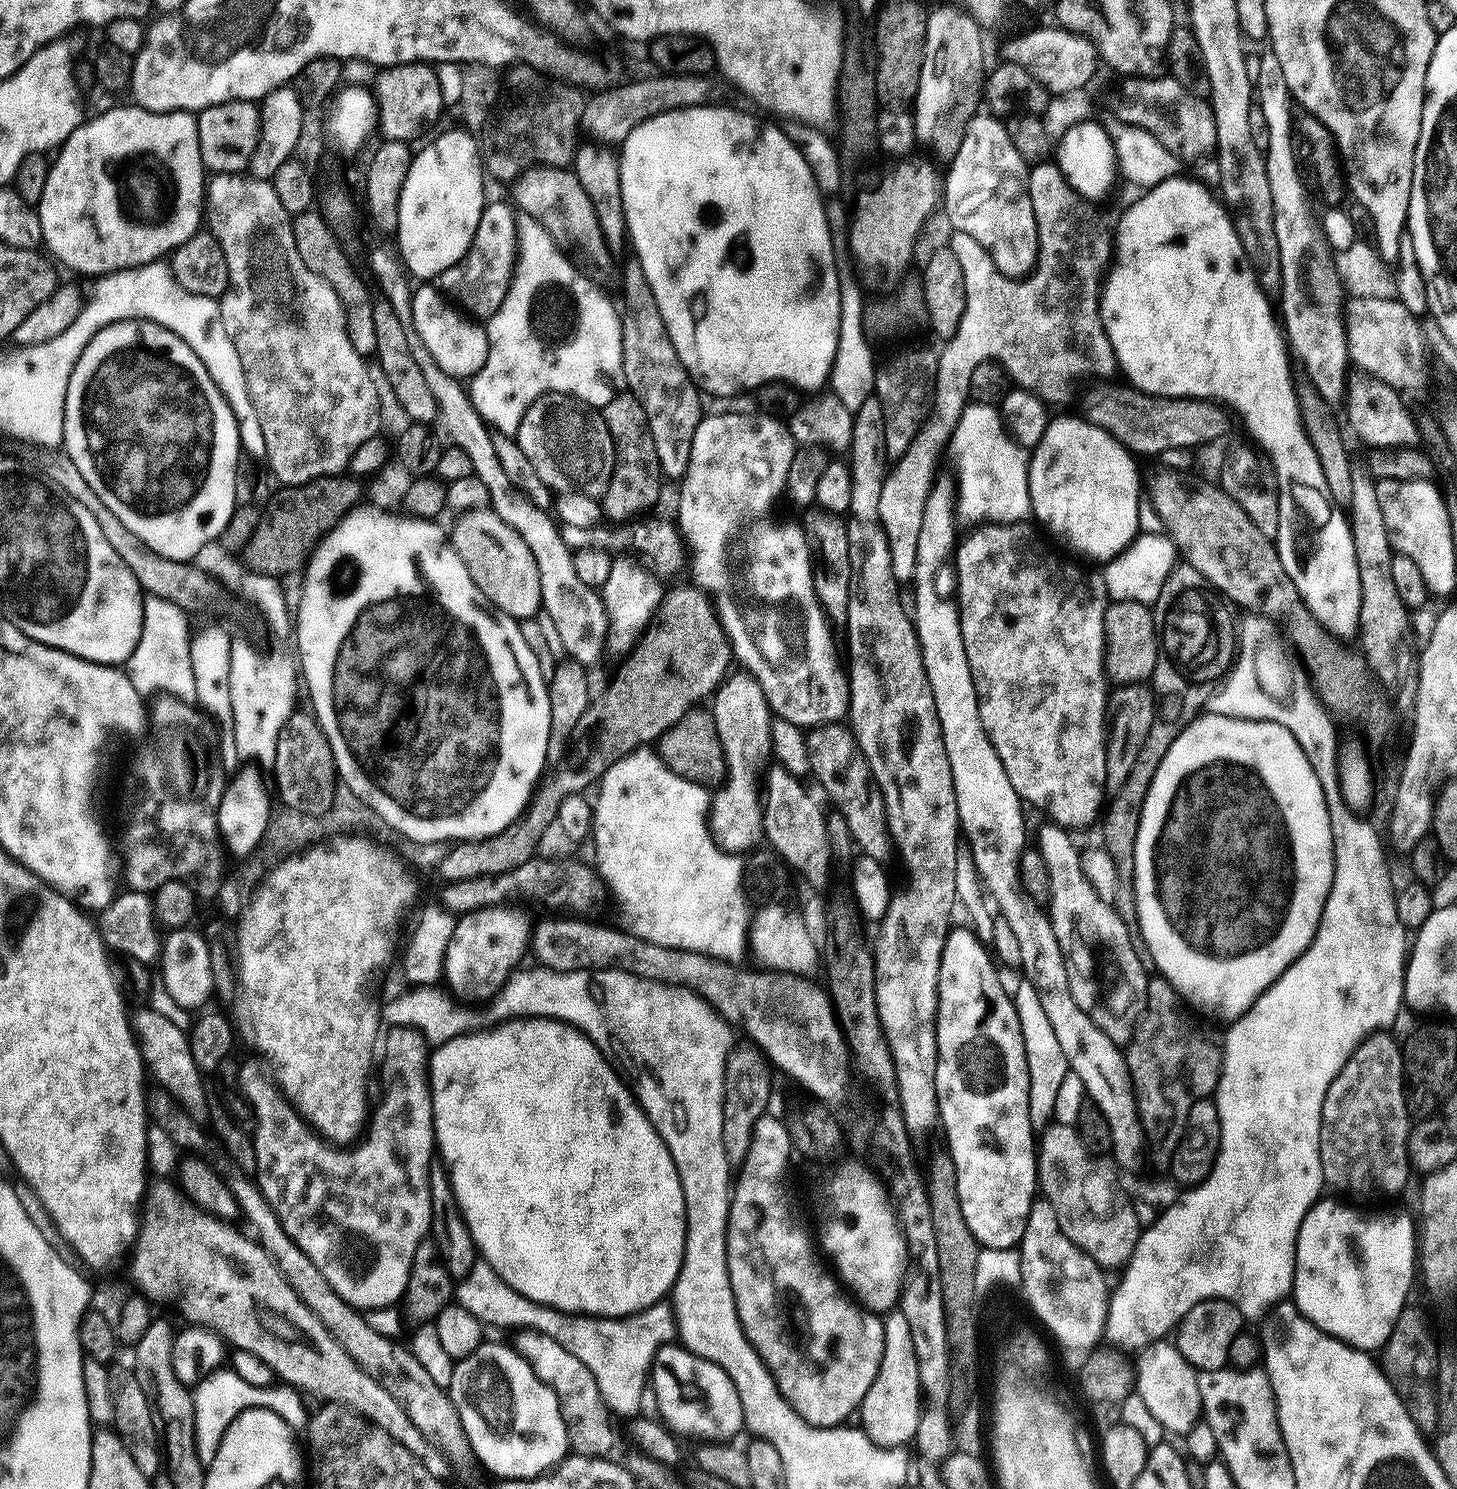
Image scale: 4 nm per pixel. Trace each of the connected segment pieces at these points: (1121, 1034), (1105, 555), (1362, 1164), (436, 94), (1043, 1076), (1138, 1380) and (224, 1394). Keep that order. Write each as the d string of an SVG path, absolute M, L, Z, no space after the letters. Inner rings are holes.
M1051 827L1040 832L1040 856L1048 867L1048 888L1052 891L1051 921L1064 924L1064 928L1080 928L1080 932L1076 932L1076 952L1072 952L1070 993L1111 1042L1127 1046L1148 1006L1149 973L1130 947L1122 918L1118 918L1111 904L1102 902L1102 898L1094 894L1094 886L1086 882L1080 865L1081 849L1072 845L1068 837L1071 835L1063 827ZM1072 920L1080 920L1080 924L1072 924ZM1084 928L1092 928L1092 932L1084 932Z
M1076 416L1049 419L1048 429L1042 434L1028 461L1028 489L1032 512L1056 536L1061 536L1070 547L1092 560L1107 562L1124 551L1138 535L1140 500L1142 504L1142 476L1136 473L1133 453L1097 424Z
M1381 1030L1371 1036L1368 1036L1359 1044L1350 1054L1348 1061L1342 1066L1342 1070L1330 1082L1326 1090L1326 1098L1322 1102L1322 1114L1320 1115L1320 1161L1322 1162L1322 1174L1324 1183L1330 1189L1337 1188L1340 1192L1345 1192L1348 1196L1361 1196L1364 1200L1372 1200L1375 1196L1396 1196L1408 1184L1408 1172L1410 1165L1408 1163L1408 1134L1410 1131L1410 1113L1408 1107L1404 1105L1404 1067L1400 1057L1402 1048L1399 1043L1388 1037L1387 1031Z
M431 63L394 64L385 67L376 76L376 118L378 132L384 140L402 140L412 142L415 136L424 132L427 124L432 124L444 108L444 92L440 89L440 80Z
M1021 983L1020 989L1014 996L1014 1003L1026 1046L1026 1062L1030 1078L1030 1090L1028 1091L1030 1122L1033 1129L1043 1130L1055 1117L1052 1115L1056 1112L1056 1103L1060 1100L1064 1079L1070 1076L1068 1056L1062 1052L1062 1047L1059 1046L1058 1040L1055 1038L1054 1027L1050 1024L1046 1011L1042 1008L1042 1002L1039 1000L1039 994L1031 983Z
M1172 1342L1151 1343L1139 1353L1139 1356L1140 1364L1138 1360L1134 1368L1135 1395L1140 1395L1145 1410L1166 1431L1187 1434L1202 1420L1202 1407L1196 1381L1197 1369L1188 1364L1186 1358L1182 1358L1182 1354Z
M217 1370L205 1376L199 1384L195 1385L192 1396L192 1417L193 1434L195 1436L196 1454L200 1463L207 1466L212 1463L214 1454L224 1437L225 1430L232 1424L232 1421L240 1416L247 1408L268 1408L276 1412L288 1423L293 1430L303 1429L306 1424L306 1412L300 1405L301 1393L291 1386L280 1388L259 1388L248 1380L243 1380L236 1372L224 1372Z

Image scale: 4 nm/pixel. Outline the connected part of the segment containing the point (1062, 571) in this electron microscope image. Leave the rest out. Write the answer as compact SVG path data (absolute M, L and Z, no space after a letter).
M1017 522L1014 524L994 524L987 523L985 526L977 527L972 530L972 534L961 544L959 543L956 554L956 567L954 568L955 579L964 576L964 588L968 588L968 596L980 596L980 592L984 592L984 596L1016 596L1016 588L1028 588L1028 596L1032 596L1032 592L1036 592L1036 616L960 616L960 626L962 634L962 642L965 643L966 658L969 660L970 674L973 676L973 684L977 692L978 714L980 715L981 724L984 727L985 734L988 736L990 743L993 744L993 750L997 752L998 758L1001 759L1002 766L1005 767L1006 775L1010 778L1010 783L1014 786L1014 790L1020 796L1021 801L1033 804L1036 808L1045 808L1050 815L1053 816L1057 825L1063 826L1065 829L1080 828L1083 824L1088 824L1092 819L1097 819L1098 811L1101 809L1102 800L1100 798L1105 793L1104 787L1104 709L1106 707L1106 677L1104 674L1104 609L1110 603L1110 597L1107 590L1104 589L1104 578L1099 571L1083 572L1076 564L1067 564L1064 560L1059 560L1046 545L1040 541L1040 536L1034 529L1028 525L1028 522Z

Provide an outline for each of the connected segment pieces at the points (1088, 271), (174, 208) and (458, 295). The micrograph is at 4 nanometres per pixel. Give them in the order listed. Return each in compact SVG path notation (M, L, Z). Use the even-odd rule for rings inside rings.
M1045 162L1035 165L1028 173L1028 193L1030 206L1034 206L1034 218L1038 230L1038 246L1040 255L1029 278L1019 282L1004 276L994 266L992 256L970 234L953 231L950 247L962 266L962 278L966 282L966 306L962 322L954 335L947 337L944 349L939 349L936 361L936 385L932 391L930 411L918 434L908 447L907 455L912 456L912 464L916 468L903 468L900 462L887 469L882 486L882 502L880 517L884 523L892 569L897 581L911 581L916 575L915 564L918 554L918 534L922 527L923 508L930 494L933 481L938 476L936 463L940 455L949 447L952 431L958 426L958 418L962 418L962 410L970 403L970 374L974 374L974 366L987 360L1000 365L1009 377L1016 380L1021 389L1031 390L1041 398L1048 395L1056 396L1060 392L1060 383L1067 376L1084 376L1087 372L1097 372L1100 376L1108 376L1117 371L1116 351L1112 348L1110 338L1100 320L1098 307L1098 285L1106 272L1110 260L1110 244L1104 241L1104 228L1096 217L1091 203L1085 200L1073 188L1072 183L1064 176L1059 164Z
M139 106L132 108L112 108L93 120L85 119L73 130L68 139L60 145L51 161L46 178L46 194L42 194L38 205L40 213L40 230L43 243L48 243L47 251L61 265L73 268L76 272L85 272L91 278L108 275L109 272L121 272L123 268L137 268L143 264L151 264L175 252L182 242L186 242L201 227L202 217L206 212L206 169L200 157L198 146L198 126L196 116L191 111L179 112L147 112Z
M485 203L478 230L474 230L474 238L466 254L438 277L439 287L465 313L476 318L492 316L498 306L502 306L508 288L512 285L512 273L516 267L516 218L513 209L505 204Z

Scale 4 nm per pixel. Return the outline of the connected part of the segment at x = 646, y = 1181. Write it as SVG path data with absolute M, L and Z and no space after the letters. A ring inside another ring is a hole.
M521 1016L515 1020L506 1020L495 1024L493 1028L482 1028L479 1032L468 1032L465 1036L454 1038L450 1042L439 1045L431 1053L428 1062L428 1083L432 1090L432 1117L436 1127L436 1148L438 1156L446 1169L448 1183L452 1194L456 1199L456 1206L472 1235L472 1241L476 1244L476 1251L482 1257L483 1263L489 1264L499 1274L500 1279L514 1289L518 1294L525 1296L527 1300L533 1300L536 1304L545 1304L547 1308L557 1308L559 1312L575 1312L586 1316L629 1316L635 1312L641 1312L652 1304L661 1303L671 1293L672 1285L676 1282L676 1275L680 1273L680 1263L684 1257L684 1239L686 1238L686 1206L682 1194L682 1182L678 1178L678 1170L674 1166L674 1158L670 1158L670 1150L666 1142L658 1134L658 1130L650 1122L650 1118L640 1107L636 1097L632 1095L631 1087L622 1079L609 1060L601 1054L589 1036L584 1035L579 1028L573 1028L571 1024L563 1020L554 1020L551 1016Z

